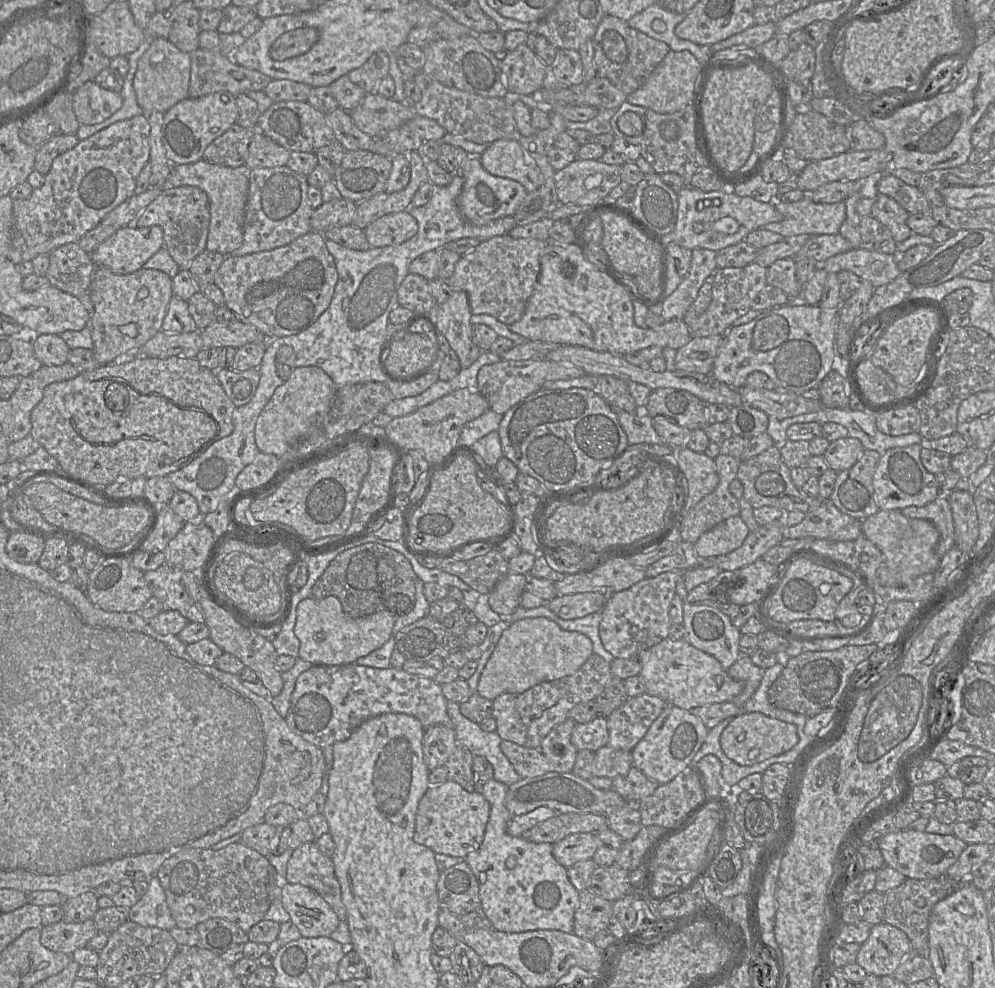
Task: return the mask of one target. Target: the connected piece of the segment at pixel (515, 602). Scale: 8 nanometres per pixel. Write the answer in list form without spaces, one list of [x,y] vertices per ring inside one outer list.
[[[507,573],[488,593],[488,602],[491,609],[499,615],[513,613],[519,606],[526,582],[527,575]]]

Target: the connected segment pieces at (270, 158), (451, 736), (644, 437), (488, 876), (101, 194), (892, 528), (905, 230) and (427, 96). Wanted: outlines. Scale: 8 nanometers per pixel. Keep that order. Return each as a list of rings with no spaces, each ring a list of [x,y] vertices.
[[[255,130],[249,144],[245,165],[251,170],[265,167],[274,168],[285,166],[290,158],[291,151],[271,140],[259,130]]]
[[[434,725],[425,730],[423,757],[429,771],[445,765],[457,746],[455,731],[443,725]]]
[[[638,408],[635,413],[615,410],[619,423],[626,433],[629,444],[666,444],[653,426],[653,418],[644,408]]]
[[[495,779],[481,784],[481,794],[490,805],[489,819],[481,845],[465,857],[479,884],[481,907],[499,931],[559,930],[571,933],[579,891],[571,883],[567,868],[554,858],[553,844],[534,843],[507,833],[507,790],[506,785]]]
[[[147,114],[137,115],[102,129],[57,156],[45,175],[44,184],[34,189],[30,197],[14,199],[12,202],[11,246],[8,258],[18,265],[31,261],[39,254],[49,254],[59,246],[78,243],[110,211],[134,195],[137,178],[150,159],[149,134]]]
[[[900,509],[878,510],[862,521],[861,529],[863,535],[875,544],[882,554],[882,562],[875,572],[875,582],[882,586],[909,585],[919,576],[934,573],[940,565],[941,558],[936,554],[939,532],[928,520],[907,518]]]
[[[875,193],[870,215],[890,230],[896,243],[906,240],[912,234],[907,225],[909,213],[889,196]]]
[[[423,71],[417,72],[413,80],[421,91],[421,99],[412,106],[413,110],[419,116],[435,120],[447,133],[478,144],[490,144],[497,140],[520,140],[522,135],[517,128],[509,99],[484,97],[448,87]]]

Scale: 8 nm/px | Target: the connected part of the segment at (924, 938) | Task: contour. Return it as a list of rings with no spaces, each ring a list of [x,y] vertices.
[[[946,875],[931,879],[906,878],[899,886],[884,894],[885,909],[883,922],[902,930],[911,942],[913,953],[929,959],[929,916],[931,910],[937,902],[955,892],[961,886],[962,881],[966,880],[955,880]]]

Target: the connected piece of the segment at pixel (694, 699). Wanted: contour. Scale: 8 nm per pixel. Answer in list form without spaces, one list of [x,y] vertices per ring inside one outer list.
[[[666,637],[642,651],[637,659],[641,665],[639,676],[645,685],[645,693],[685,710],[733,701],[742,691],[742,683],[731,678],[716,658],[695,648],[683,638],[671,640]]]

